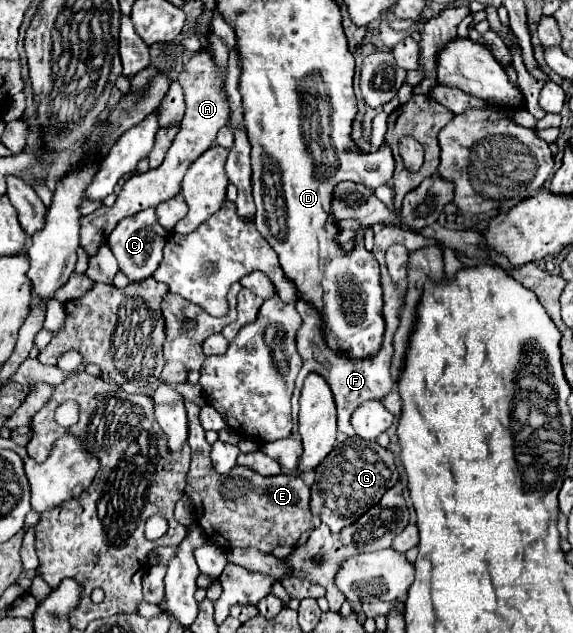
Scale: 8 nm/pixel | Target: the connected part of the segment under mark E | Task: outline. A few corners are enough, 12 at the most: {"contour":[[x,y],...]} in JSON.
{"contour":[[185,400],[185,494],[209,542],[269,554],[311,528],[299,476],[221,476]]}

